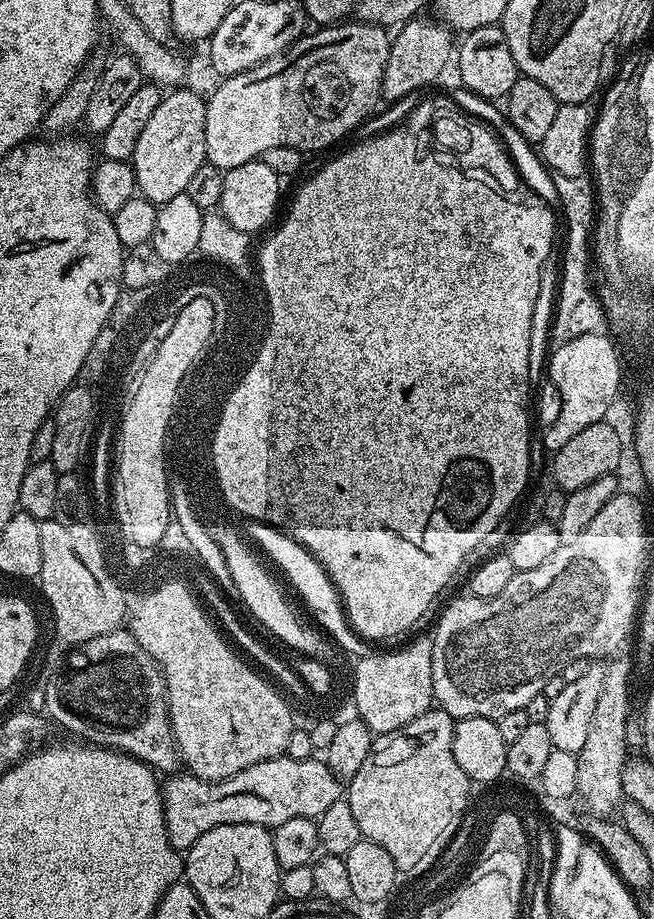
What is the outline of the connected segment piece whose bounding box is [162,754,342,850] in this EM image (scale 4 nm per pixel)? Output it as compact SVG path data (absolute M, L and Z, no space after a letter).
M287 754L246 766L225 780L200 780L191 774L172 774L163 781L164 821L168 841L186 850L206 830L231 824L257 824L269 830L290 818L318 818L342 799L342 782L323 759L299 760Z

